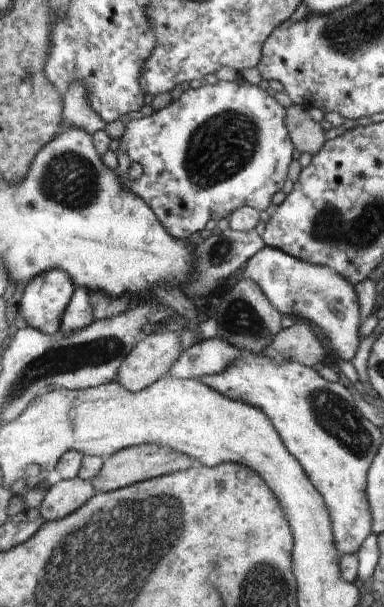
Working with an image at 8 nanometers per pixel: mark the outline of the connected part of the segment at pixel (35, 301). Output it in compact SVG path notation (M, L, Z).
M50 269L48 273L35 277L16 297L20 324L35 328L47 335L58 333L61 330L65 310L68 308L74 292L76 292L76 287L73 279L63 270Z

